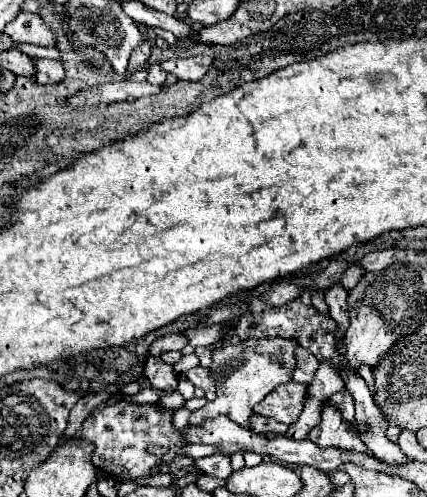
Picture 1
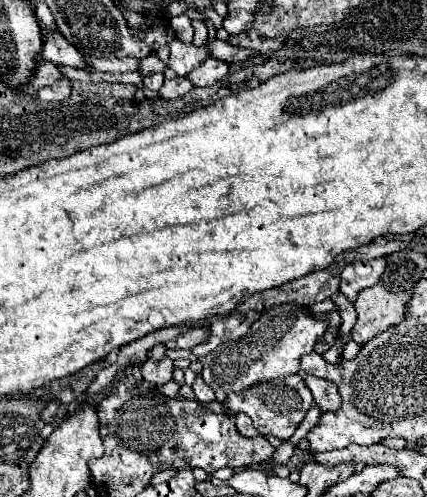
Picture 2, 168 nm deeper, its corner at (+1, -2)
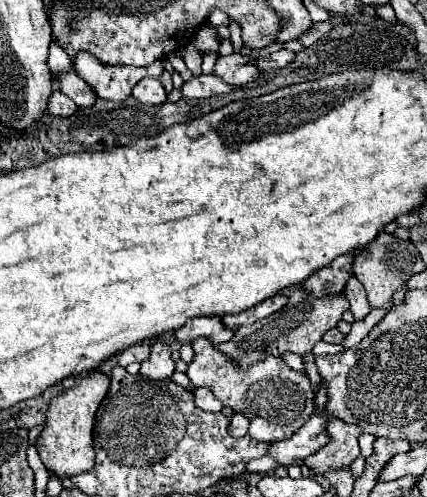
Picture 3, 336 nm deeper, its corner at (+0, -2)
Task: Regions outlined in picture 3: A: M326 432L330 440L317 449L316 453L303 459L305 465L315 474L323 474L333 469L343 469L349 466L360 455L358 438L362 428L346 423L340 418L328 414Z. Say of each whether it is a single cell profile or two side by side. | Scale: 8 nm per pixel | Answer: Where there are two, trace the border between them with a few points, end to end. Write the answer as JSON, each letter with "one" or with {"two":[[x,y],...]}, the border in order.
{"A":"one"}

